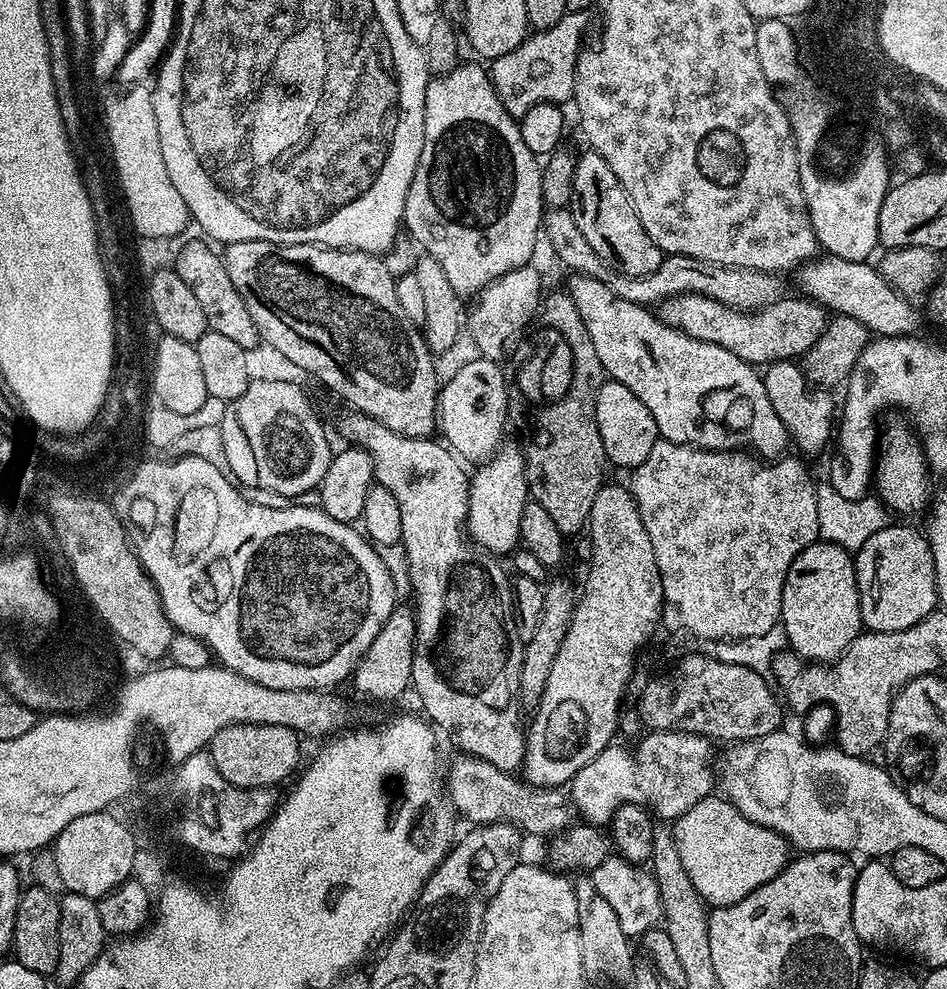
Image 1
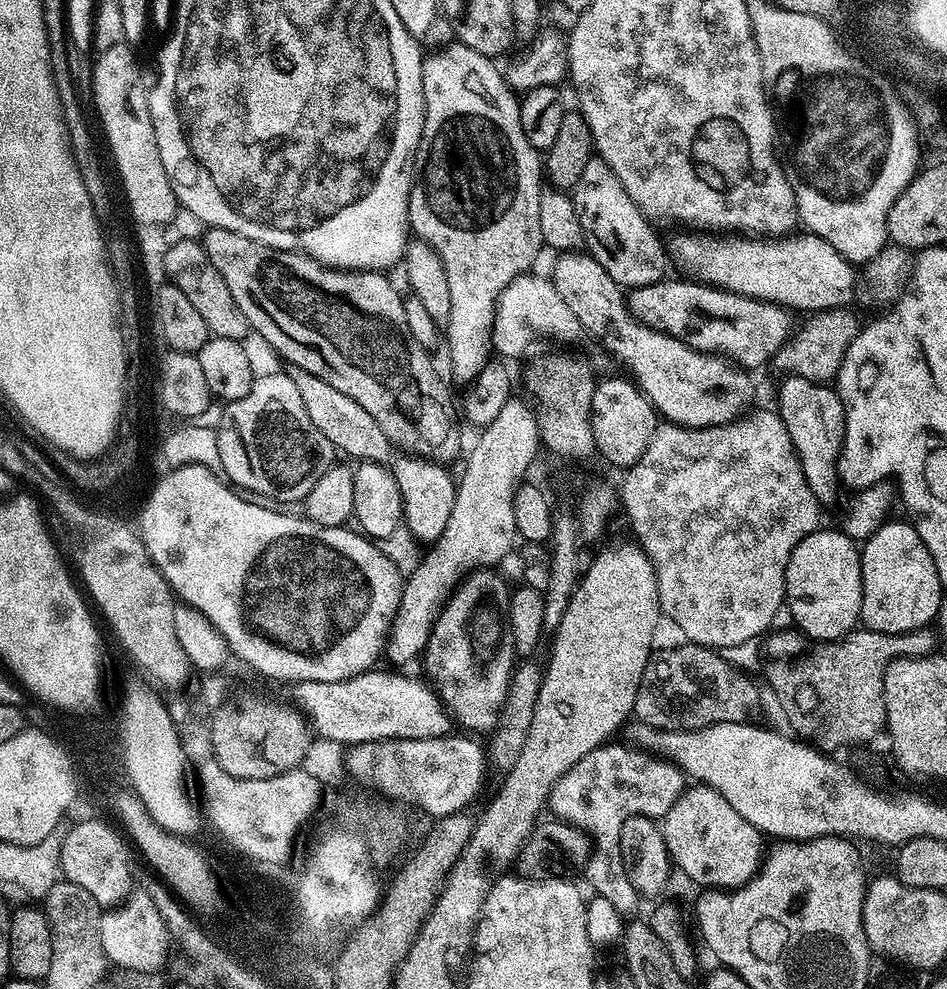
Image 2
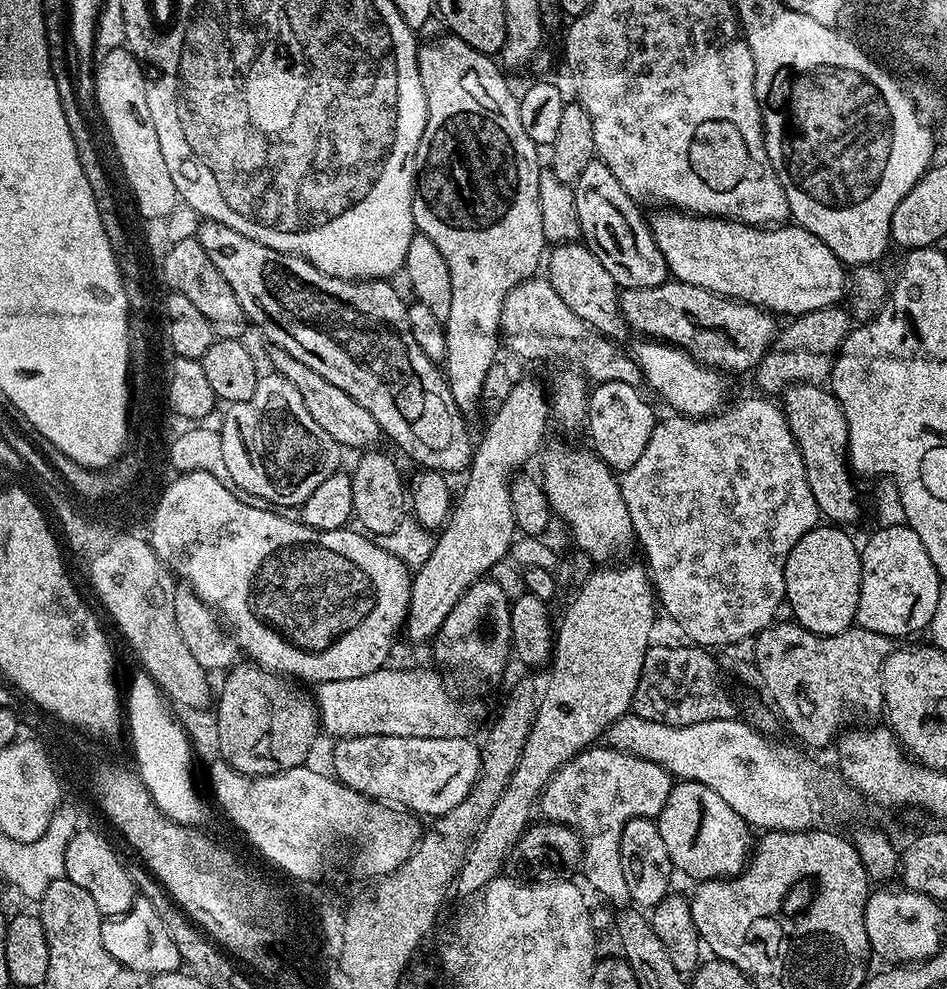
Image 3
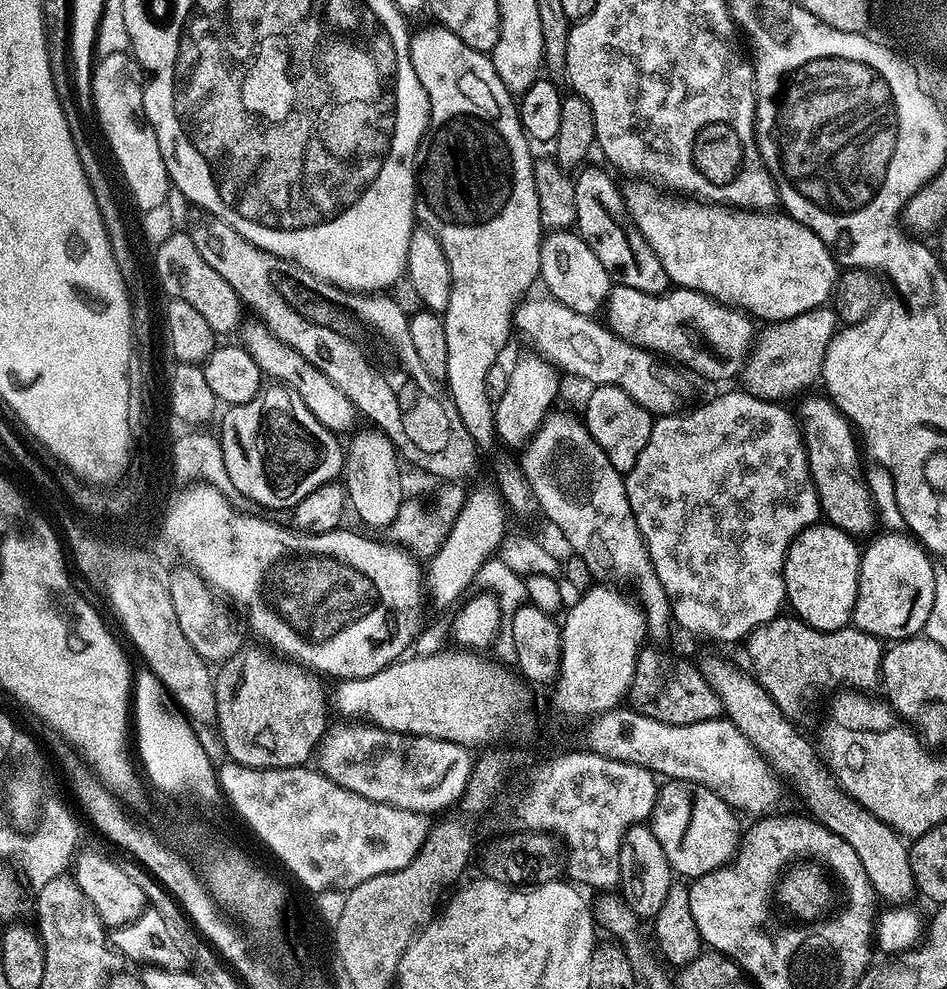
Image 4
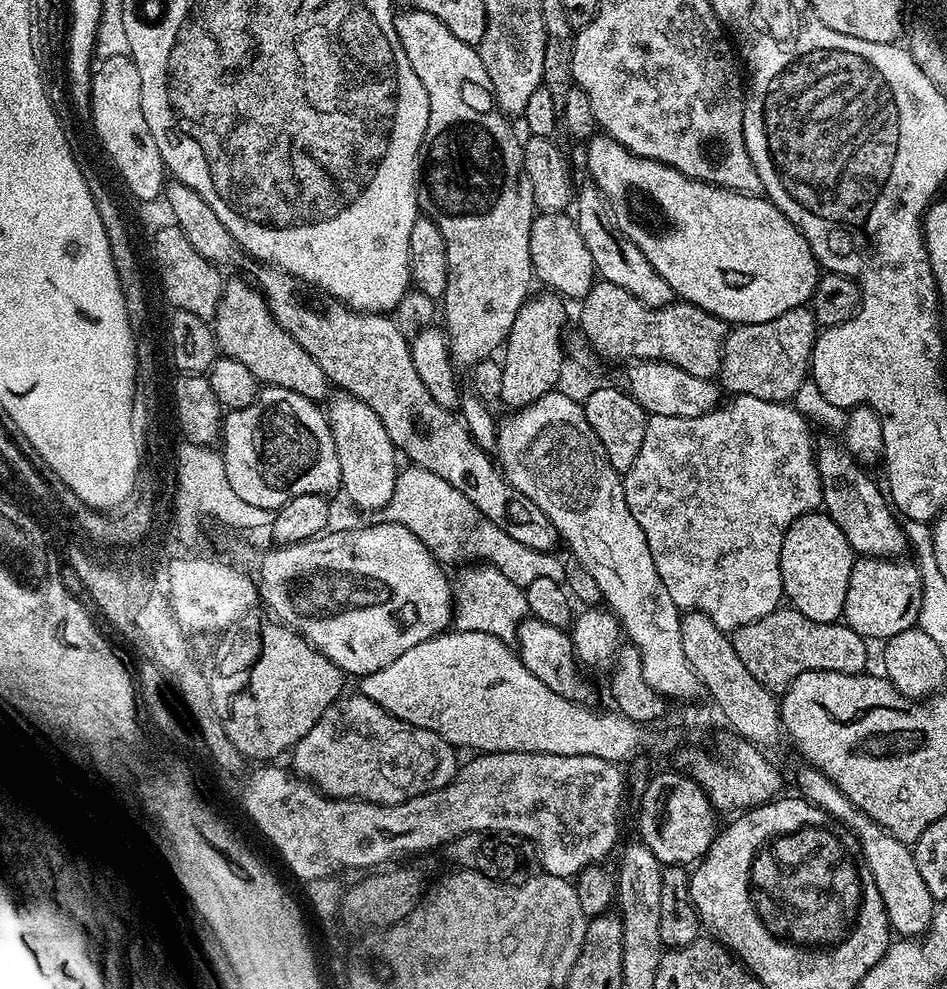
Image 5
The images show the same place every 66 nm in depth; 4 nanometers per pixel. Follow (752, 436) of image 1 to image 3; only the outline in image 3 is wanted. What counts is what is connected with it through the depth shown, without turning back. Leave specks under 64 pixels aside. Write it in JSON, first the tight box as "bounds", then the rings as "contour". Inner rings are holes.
{"bounds":[546,243,725,418],"contour":[[[583,243],[555,245],[547,253],[546,268],[547,264],[547,281],[574,314],[611,341],[620,342],[624,335],[629,335],[630,329],[624,323],[623,314],[620,313],[618,285],[614,282],[614,278],[610,278],[610,274],[606,274],[606,266],[602,266],[602,262],[598,262],[598,258],[594,258],[594,254],[584,247]],[[644,338],[639,342],[641,344],[630,348],[631,355],[641,368],[647,386],[649,384],[672,407],[673,413],[703,418],[721,411],[725,403],[723,402],[725,377],[717,369],[700,364],[689,352],[674,348],[671,344],[657,342],[651,338]]]}

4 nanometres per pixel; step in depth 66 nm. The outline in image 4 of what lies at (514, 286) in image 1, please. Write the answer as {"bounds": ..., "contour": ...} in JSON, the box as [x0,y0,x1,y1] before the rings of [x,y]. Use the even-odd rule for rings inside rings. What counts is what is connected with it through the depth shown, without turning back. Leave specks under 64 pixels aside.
{"bounds":[514,296,684,416],"contour":[[[549,296],[542,298],[525,299],[514,313],[514,324],[518,332],[522,332],[530,338],[535,348],[545,359],[552,361],[557,369],[563,373],[570,373],[578,378],[582,378],[596,387],[598,385],[618,386],[634,398],[636,402],[653,416],[666,416],[677,411],[676,403],[680,400],[680,395],[684,392],[684,380],[675,372],[675,367],[669,366],[663,359],[655,353],[650,353],[644,348],[635,347],[632,343],[626,342],[620,336],[614,335],[612,330],[606,327],[595,317],[578,314],[577,311],[570,310],[565,304],[557,302]]]}

